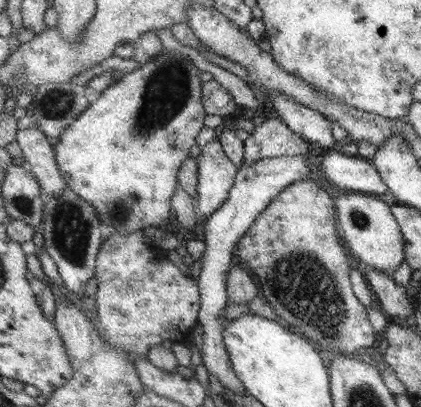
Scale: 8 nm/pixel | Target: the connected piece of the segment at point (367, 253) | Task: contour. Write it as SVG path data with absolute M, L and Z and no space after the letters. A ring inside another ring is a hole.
M344 191L335 198L335 208L338 208L339 224L343 228L343 236L348 250L356 256L357 261L365 262L368 268L379 272L392 273L403 262L403 238L401 226L397 218L393 218L389 206L385 202L369 198L365 194L353 194Z

